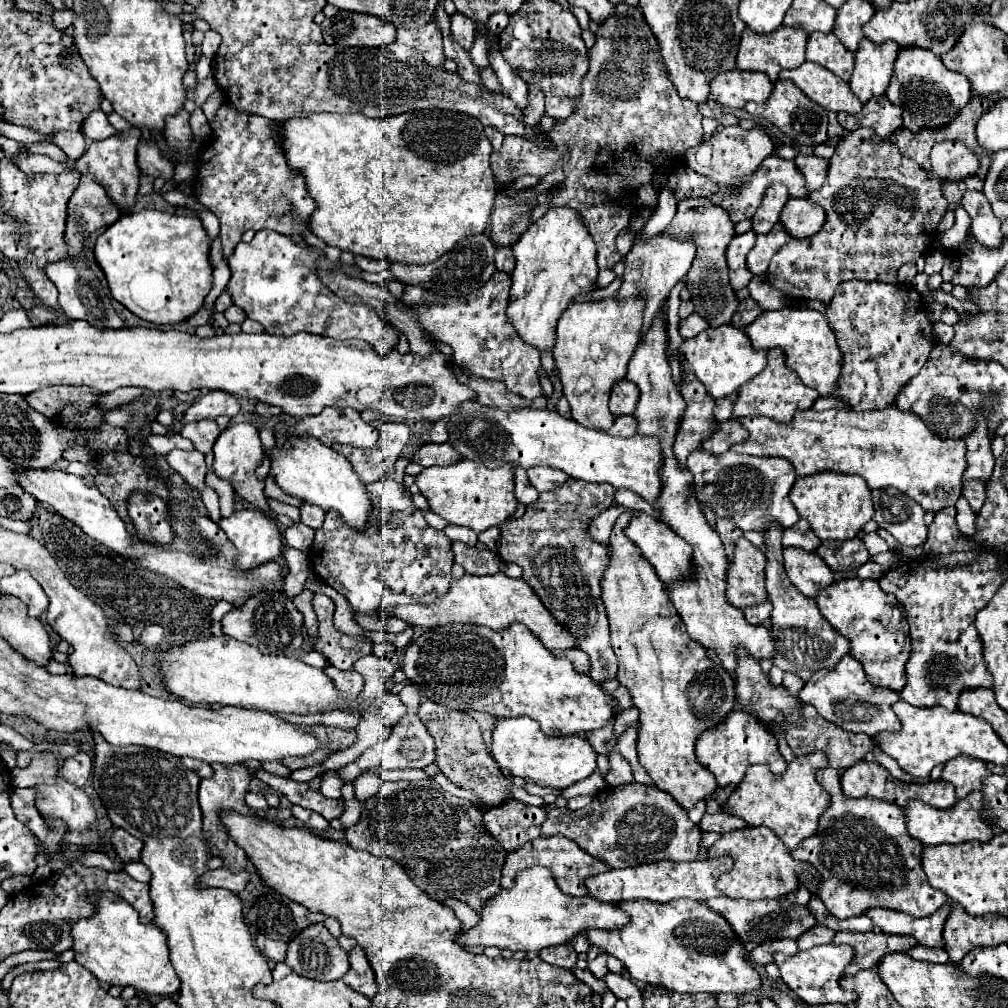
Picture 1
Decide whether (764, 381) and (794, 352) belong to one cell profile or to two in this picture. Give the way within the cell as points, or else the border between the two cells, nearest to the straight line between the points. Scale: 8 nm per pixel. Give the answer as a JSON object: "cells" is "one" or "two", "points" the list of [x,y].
{"cells":"two","points":[[768,351],[774,347],[780,348],[780,351],[783,351],[784,363],[787,365],[787,368],[796,372],[798,376]]}

